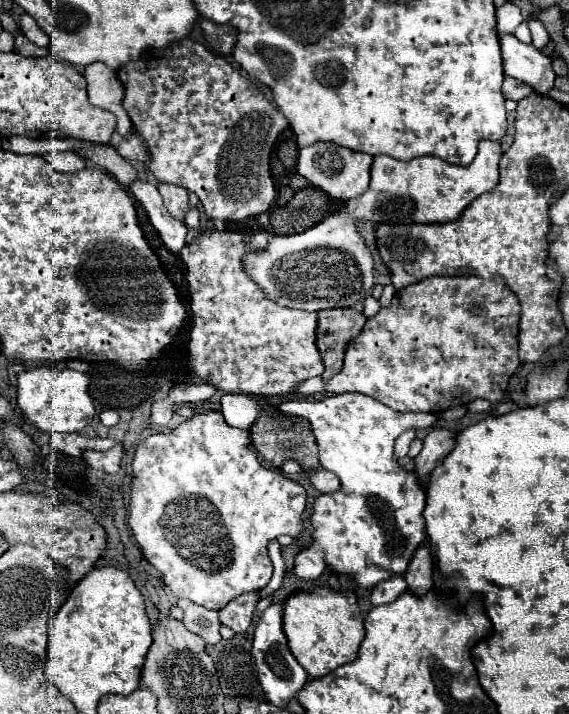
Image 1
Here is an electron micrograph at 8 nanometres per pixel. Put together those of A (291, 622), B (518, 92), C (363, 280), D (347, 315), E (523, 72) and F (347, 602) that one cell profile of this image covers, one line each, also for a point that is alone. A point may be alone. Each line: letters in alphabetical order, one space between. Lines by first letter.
A F
B
C
D
E

